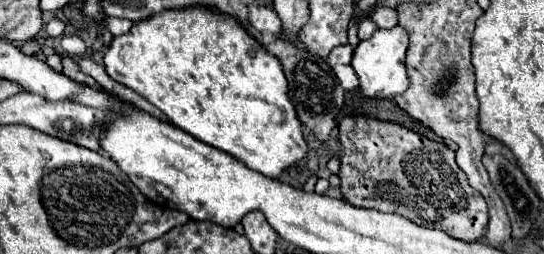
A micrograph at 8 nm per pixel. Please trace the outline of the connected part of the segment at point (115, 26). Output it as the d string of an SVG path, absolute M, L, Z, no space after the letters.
M109 18L109 24L107 24L107 30L113 34L113 36L121 36L125 34L133 24L129 20L119 20L119 18Z

